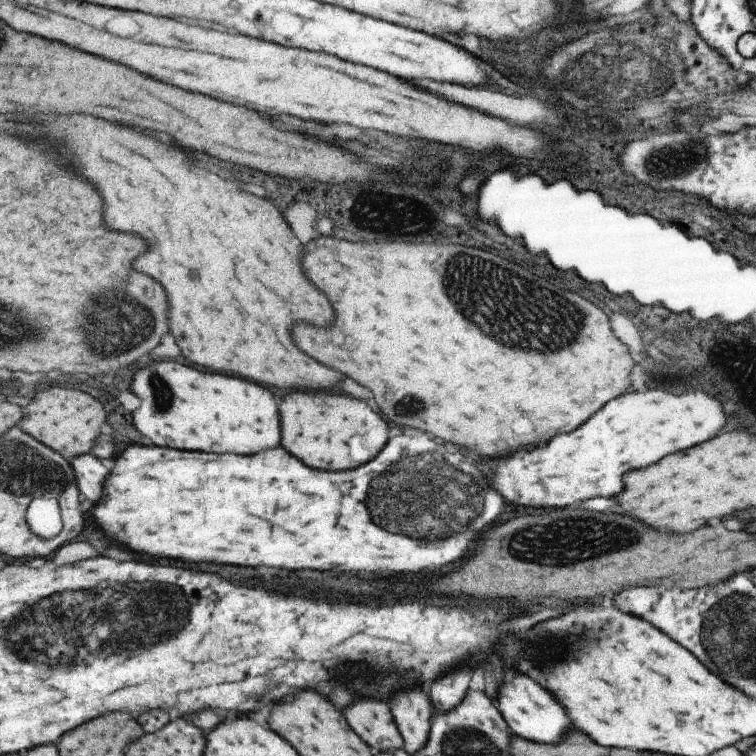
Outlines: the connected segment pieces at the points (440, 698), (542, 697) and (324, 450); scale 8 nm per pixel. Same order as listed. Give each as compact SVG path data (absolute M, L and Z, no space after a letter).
M459 668L457 672L443 674L429 688L429 702L435 712L449 712L455 708L469 686L471 668Z
M521 674L513 676L509 684L501 684L497 694L497 710L501 712L513 734L539 744L559 744L567 736L567 732L575 728L573 722L569 722L565 710L557 704L557 700L537 682Z
M287 394L279 404L281 446L309 468L319 470L351 470L357 468L385 446L387 424L365 402L341 394Z

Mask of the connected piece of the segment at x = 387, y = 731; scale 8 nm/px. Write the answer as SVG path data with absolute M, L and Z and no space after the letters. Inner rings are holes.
M357 700L343 712L349 728L373 750L387 752L402 748L401 736L393 724L391 712L383 702Z

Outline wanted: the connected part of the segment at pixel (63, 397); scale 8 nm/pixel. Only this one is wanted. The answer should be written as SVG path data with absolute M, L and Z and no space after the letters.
M53 386L36 392L32 402L21 407L21 420L17 422L17 426L25 434L69 461L77 454L89 453L91 446L95 444L95 438L99 436L99 426L103 422L105 412L95 398L69 387Z

